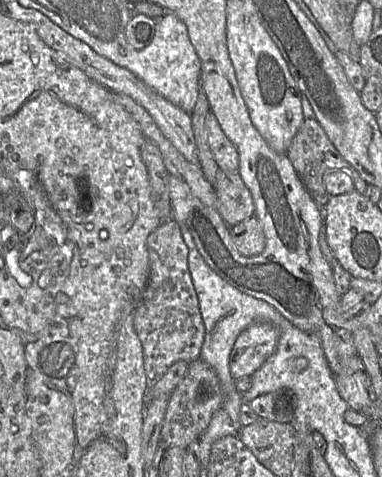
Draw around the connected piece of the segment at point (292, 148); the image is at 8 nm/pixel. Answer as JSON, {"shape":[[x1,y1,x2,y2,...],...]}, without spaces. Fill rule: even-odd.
{"shape":[[315,118,305,119,303,121,301,127,293,137,286,155,305,188,321,208,326,206,330,198,323,183,323,175,327,170,339,169,346,172,352,178,355,190,363,195,366,193,366,181,353,166,341,156]]}

